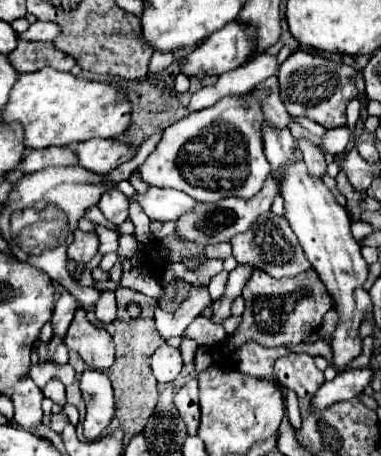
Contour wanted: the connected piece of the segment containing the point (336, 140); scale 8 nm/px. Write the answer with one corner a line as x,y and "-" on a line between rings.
347,125
343,129
327,129
325,135
321,137
319,149
323,153
331,153
331,155
341,153
341,151
345,151
351,137
353,137
353,131

